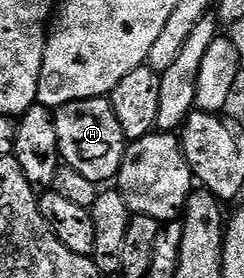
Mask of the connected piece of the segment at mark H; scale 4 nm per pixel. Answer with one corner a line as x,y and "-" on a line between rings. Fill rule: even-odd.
107,97
74,100
59,107
55,115
63,165
74,168
74,172
82,172
91,182
111,183
120,170
126,145
122,124
118,124
118,116
114,116
111,101

